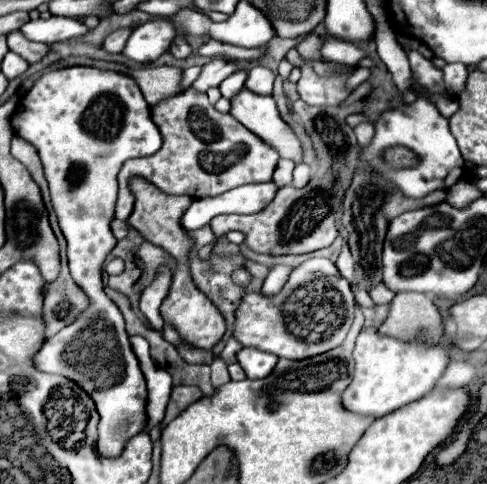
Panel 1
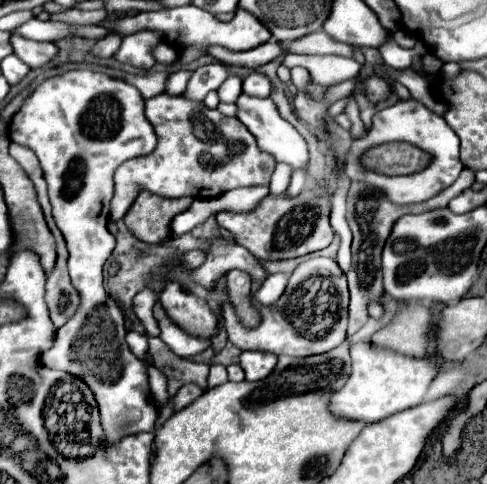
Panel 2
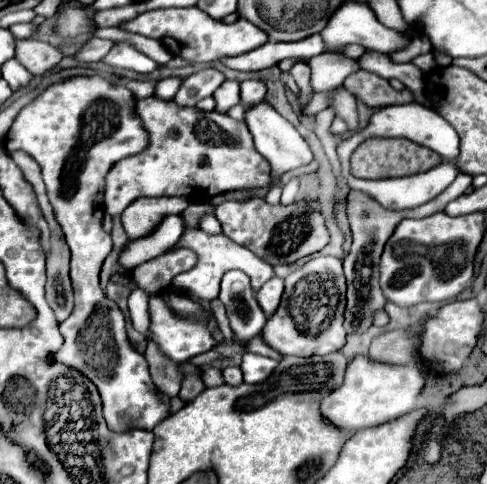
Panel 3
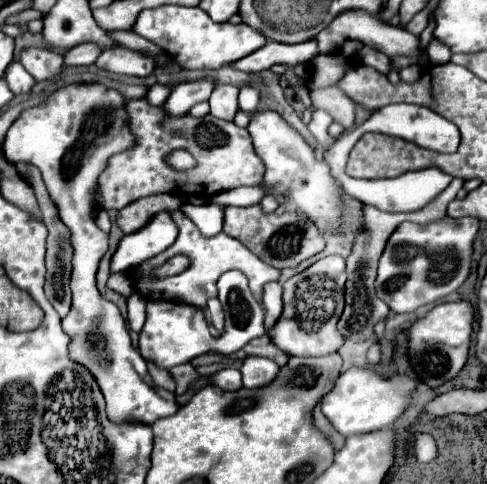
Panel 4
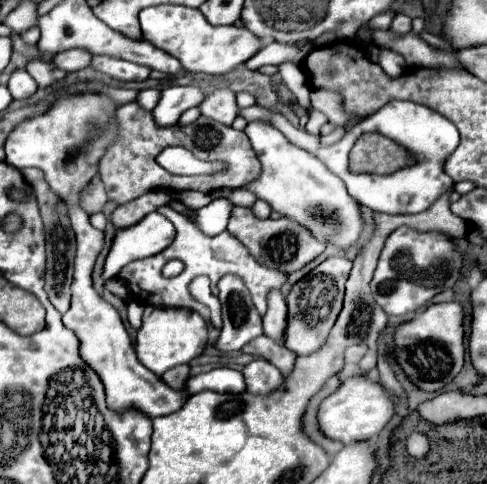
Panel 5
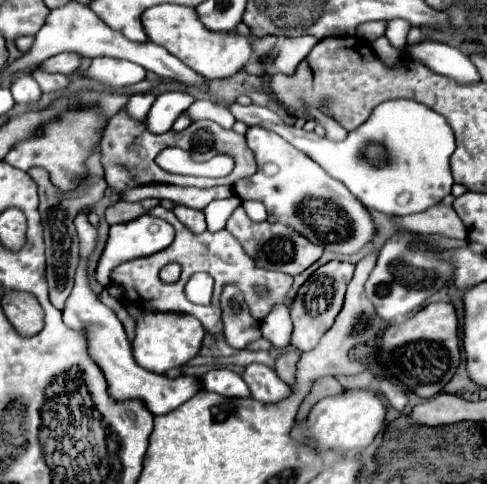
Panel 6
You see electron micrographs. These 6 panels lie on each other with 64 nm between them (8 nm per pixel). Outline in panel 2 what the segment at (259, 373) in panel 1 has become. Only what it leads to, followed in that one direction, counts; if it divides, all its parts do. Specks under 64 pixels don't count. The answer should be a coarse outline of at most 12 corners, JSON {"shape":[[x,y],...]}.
{"shape":[[242,352],[246,380],[264,380],[276,366],[268,352]]}

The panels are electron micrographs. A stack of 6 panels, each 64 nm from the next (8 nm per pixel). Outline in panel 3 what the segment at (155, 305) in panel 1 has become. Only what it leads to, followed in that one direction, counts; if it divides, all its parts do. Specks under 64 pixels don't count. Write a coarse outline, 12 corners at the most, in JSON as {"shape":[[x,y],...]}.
{"shape":[[134,290],[128,298],[132,326],[148,336],[148,294]]}

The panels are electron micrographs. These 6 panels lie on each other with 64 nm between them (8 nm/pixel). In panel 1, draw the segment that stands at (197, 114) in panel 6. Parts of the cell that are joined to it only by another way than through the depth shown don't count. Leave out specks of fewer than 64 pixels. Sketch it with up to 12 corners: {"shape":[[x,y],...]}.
{"shape":[[234,72],[220,84],[226,100],[242,90],[246,72]]}

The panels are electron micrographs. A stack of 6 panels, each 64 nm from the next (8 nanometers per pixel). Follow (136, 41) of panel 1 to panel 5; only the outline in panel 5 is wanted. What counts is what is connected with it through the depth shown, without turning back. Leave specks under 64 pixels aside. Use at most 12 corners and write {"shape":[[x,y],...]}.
{"shape":[[94,56],[92,68],[120,82],[146,80],[146,66]]}

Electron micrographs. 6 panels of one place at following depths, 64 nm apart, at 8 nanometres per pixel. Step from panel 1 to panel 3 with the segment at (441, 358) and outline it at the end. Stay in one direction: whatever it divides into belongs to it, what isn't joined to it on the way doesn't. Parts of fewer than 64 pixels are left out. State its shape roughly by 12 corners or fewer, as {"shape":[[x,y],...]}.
{"shape":[[356,356],[322,414],[346,432],[416,408],[418,366]]}

